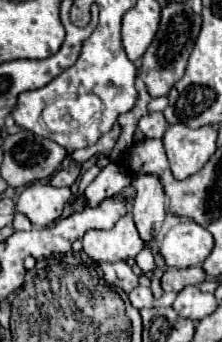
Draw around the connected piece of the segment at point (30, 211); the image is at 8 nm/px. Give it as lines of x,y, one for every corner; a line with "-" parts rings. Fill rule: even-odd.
48,183
28,185
16,201
16,211
26,215
32,225
52,225
60,215
68,199
72,197
70,187
52,187

